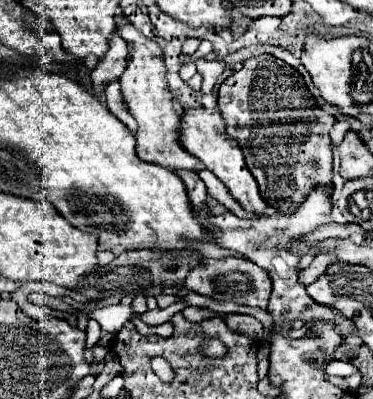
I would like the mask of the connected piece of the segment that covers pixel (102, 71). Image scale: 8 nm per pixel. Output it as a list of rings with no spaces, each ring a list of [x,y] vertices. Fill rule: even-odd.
[[[115,34],[111,38],[107,54],[103,56],[103,60],[99,60],[97,68],[89,76],[93,82],[95,96],[103,96],[105,86],[119,80],[125,66],[127,66],[127,44],[123,42],[123,38],[119,34]]]

